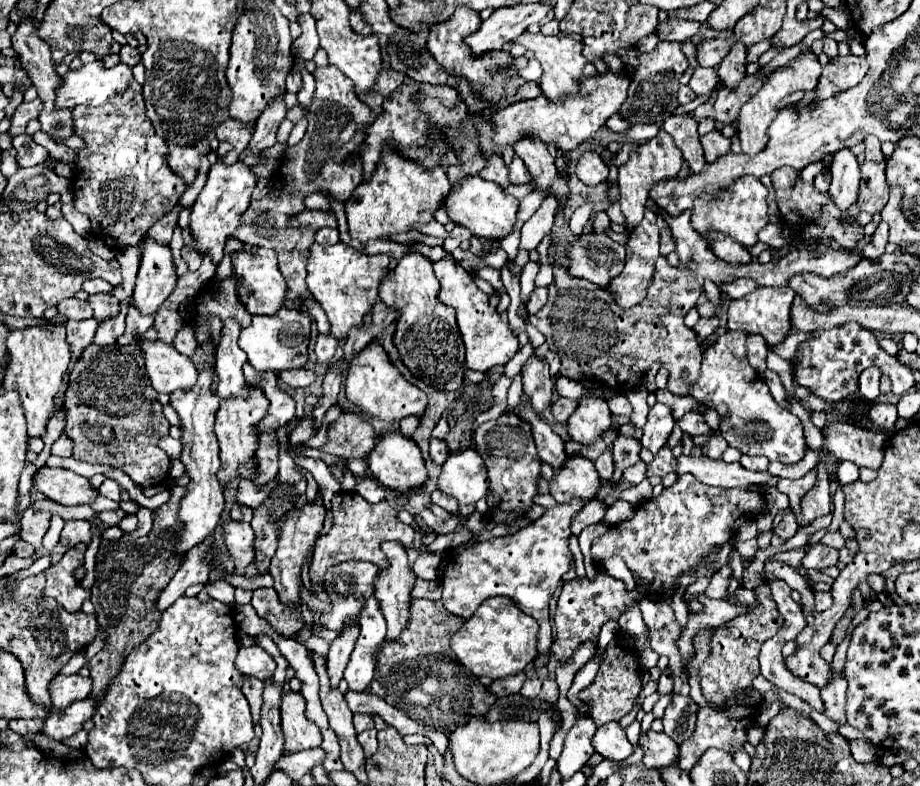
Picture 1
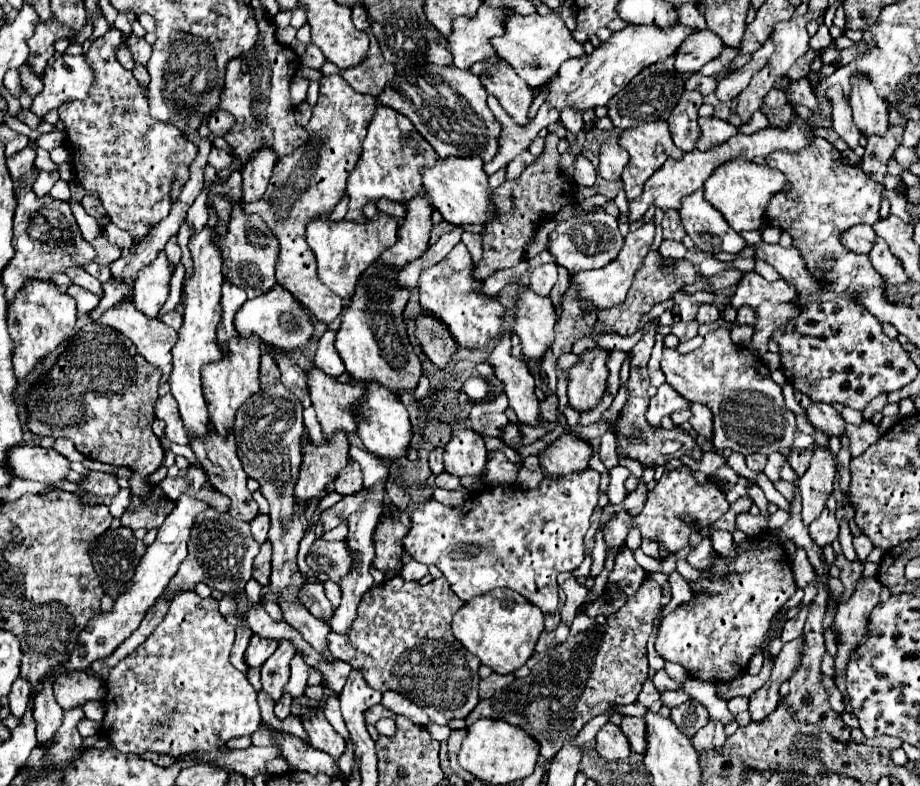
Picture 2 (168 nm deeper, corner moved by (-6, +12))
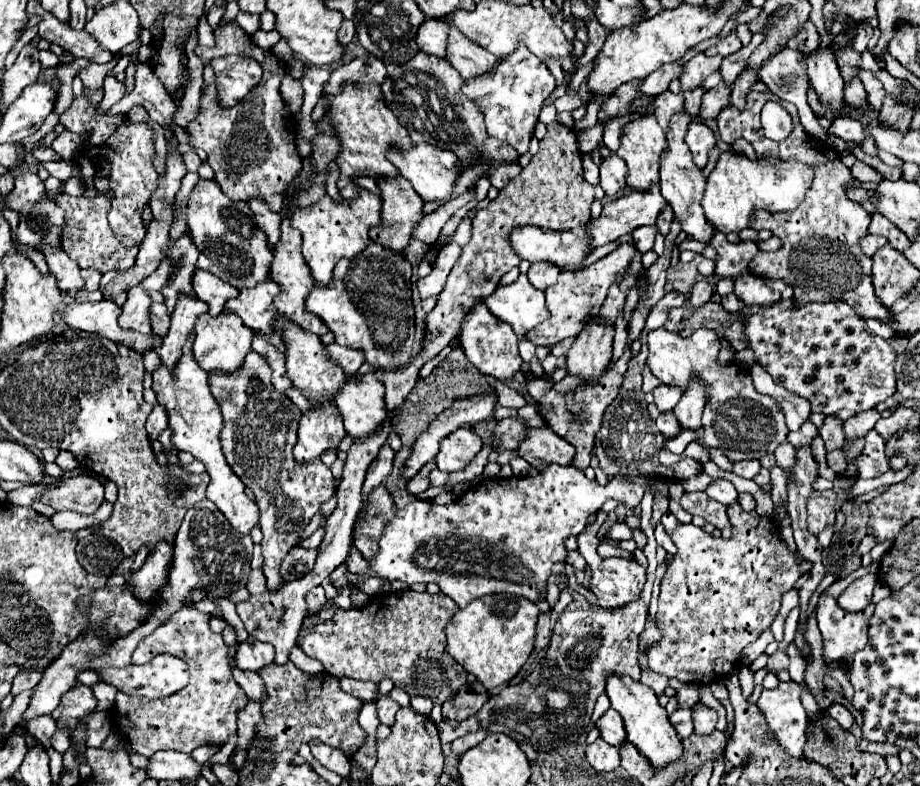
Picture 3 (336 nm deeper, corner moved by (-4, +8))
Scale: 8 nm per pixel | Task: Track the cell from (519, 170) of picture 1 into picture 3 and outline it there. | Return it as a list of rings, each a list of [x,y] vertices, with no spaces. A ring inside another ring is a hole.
[[[506,164],[506,166],[500,166],[500,168],[494,170],[490,182],[492,182],[492,186],[496,186],[498,190],[502,190],[502,188],[504,188],[512,178],[516,178],[520,172],[522,172],[522,166],[520,166],[520,164]]]

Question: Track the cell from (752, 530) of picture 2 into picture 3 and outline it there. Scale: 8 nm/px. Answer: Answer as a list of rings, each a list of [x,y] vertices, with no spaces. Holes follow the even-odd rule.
[[[716,478],[712,484],[708,484],[706,494],[710,494],[710,498],[714,498],[722,504],[736,504],[738,502],[738,492],[736,492],[734,484],[726,478]]]

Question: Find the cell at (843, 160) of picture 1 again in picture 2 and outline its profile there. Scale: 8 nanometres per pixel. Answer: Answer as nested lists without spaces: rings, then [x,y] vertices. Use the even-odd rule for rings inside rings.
[[[832,86],[826,90],[826,98],[832,106],[832,122],[834,122],[834,130],[840,134],[840,138],[850,146],[856,148],[858,140],[860,140],[860,130],[856,128],[854,120],[852,120],[852,112],[850,112],[850,104],[844,98],[844,90],[840,86]]]

